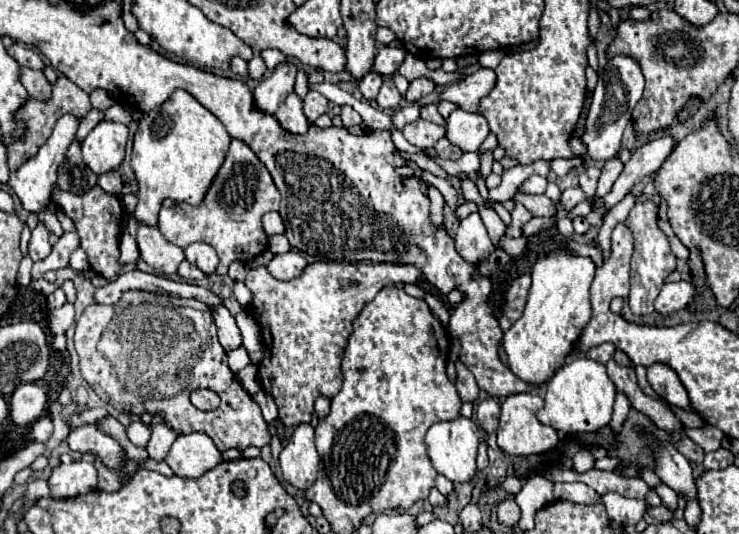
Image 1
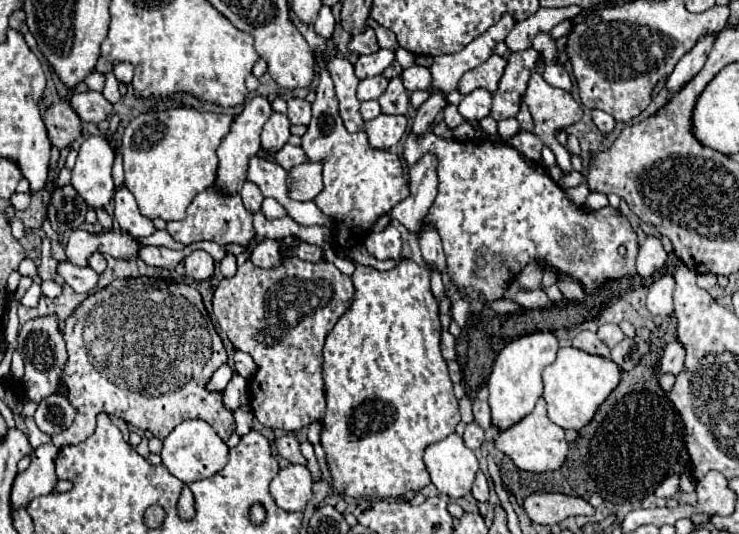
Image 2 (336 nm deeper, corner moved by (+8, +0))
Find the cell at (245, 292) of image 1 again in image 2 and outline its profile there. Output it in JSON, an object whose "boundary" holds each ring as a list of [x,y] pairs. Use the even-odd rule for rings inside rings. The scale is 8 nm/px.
{"boundary":[[[228,253],[222,261],[220,261],[220,271],[224,277],[232,277],[236,273],[236,257],[232,253]]]}

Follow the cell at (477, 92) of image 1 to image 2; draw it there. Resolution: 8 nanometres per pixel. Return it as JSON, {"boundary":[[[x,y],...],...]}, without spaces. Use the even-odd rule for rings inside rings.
{"boundary":[[[492,55],[486,63],[466,71],[458,83],[458,91],[462,95],[468,95],[472,93],[474,89],[482,87],[486,91],[496,91],[496,85],[502,77],[502,71],[504,71],[504,65],[506,65],[506,59],[504,57],[498,57],[498,55]]]}

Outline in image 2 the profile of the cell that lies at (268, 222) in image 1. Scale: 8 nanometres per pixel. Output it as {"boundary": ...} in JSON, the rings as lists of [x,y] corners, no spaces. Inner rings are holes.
{"boundary":[[[244,183],[240,195],[242,195],[242,203],[244,203],[244,207],[246,207],[250,213],[258,213],[258,211],[262,209],[262,201],[264,201],[264,197],[262,197],[260,189],[258,189],[254,183]]]}

